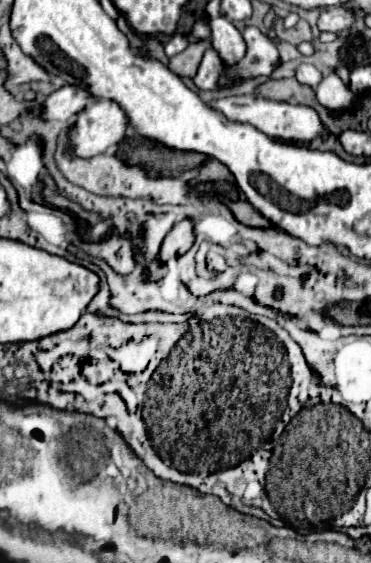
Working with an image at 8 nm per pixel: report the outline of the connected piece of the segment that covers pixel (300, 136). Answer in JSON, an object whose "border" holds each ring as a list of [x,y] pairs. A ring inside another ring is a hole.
{"border":[[[238,95],[238,97],[218,99],[212,103],[212,107],[222,111],[228,119],[238,121],[238,123],[250,123],[258,131],[262,131],[274,139],[284,139],[284,141],[294,141],[294,143],[310,143],[312,139],[316,139],[316,135],[330,133],[324,127],[324,123],[320,123],[320,115],[316,111],[312,111],[312,107],[308,107],[308,105],[290,105],[290,103],[270,101],[260,95]]]}

